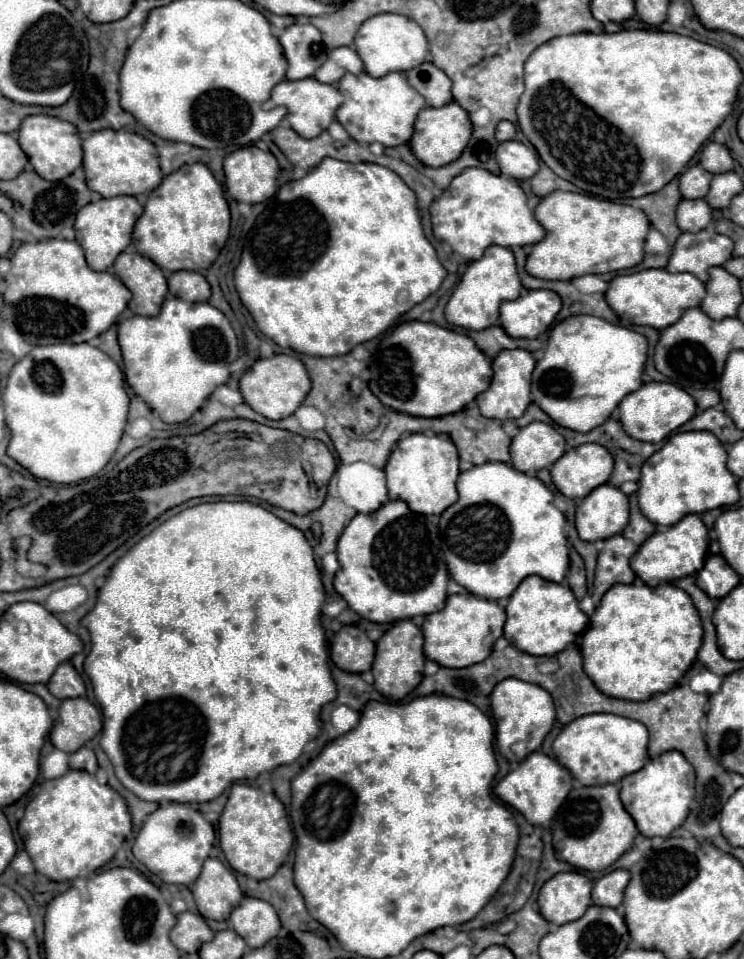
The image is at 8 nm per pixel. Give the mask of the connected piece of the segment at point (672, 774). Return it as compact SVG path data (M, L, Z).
M669 750L657 758L651 758L649 764L621 780L621 802L625 810L633 816L637 830L647 836L669 836L679 828L687 814L689 804L695 796L695 772L693 766L677 750Z

